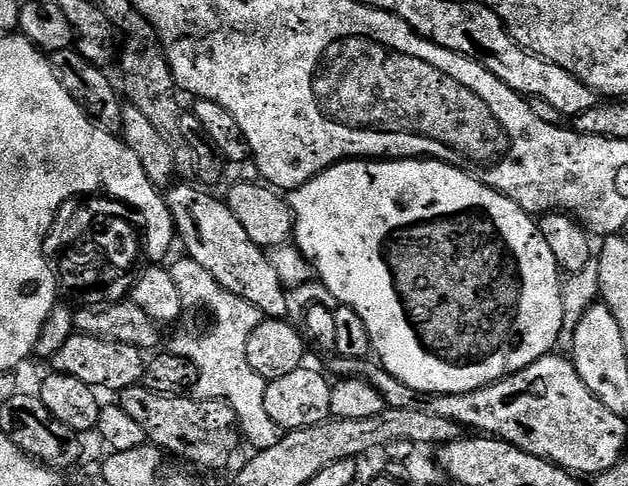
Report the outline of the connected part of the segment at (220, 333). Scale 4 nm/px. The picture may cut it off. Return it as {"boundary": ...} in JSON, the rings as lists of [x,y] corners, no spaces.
{"boundary":[[[183,256],[181,260],[170,263],[169,269],[173,276],[173,284],[181,292],[181,296],[188,303],[195,306],[204,306],[211,313],[211,327],[204,334],[191,334],[188,338],[175,338],[169,346],[170,353],[185,356],[193,363],[199,373],[195,385],[194,397],[204,402],[225,402],[233,408],[239,417],[242,427],[251,426],[251,434],[260,438],[260,443],[270,444],[281,440],[284,436],[283,429],[273,420],[269,420],[269,412],[265,412],[265,388],[267,379],[257,376],[253,368],[249,368],[247,359],[247,345],[249,336],[253,336],[253,328],[263,322],[264,316],[253,304],[241,300],[241,296],[233,296],[197,260]]]}

